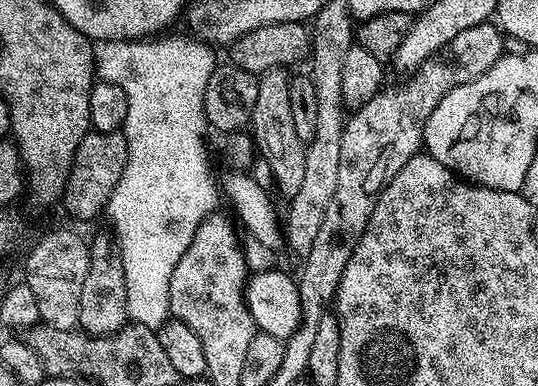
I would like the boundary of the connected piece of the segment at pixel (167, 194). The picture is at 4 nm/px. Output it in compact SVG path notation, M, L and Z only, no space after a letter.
M152 37L147 41L138 39L106 39L97 42L94 47L94 58L96 61L96 75L101 80L118 85L122 93L126 93L126 105L128 106L128 123L136 123L136 135L128 135L128 160L126 169L122 169L122 177L118 185L114 185L114 193L110 197L106 208L106 219L112 222L111 230L114 232L114 243L120 253L122 269L126 275L126 309L128 318L133 323L140 323L144 327L159 329L163 323L167 323L170 318L168 302L170 301L170 273L174 273L174 265L186 253L187 246L194 238L195 230L202 225L205 218L217 210L216 195L218 199L218 189L212 185L212 175L208 172L208 159L204 156L204 131L206 132L206 120L204 117L204 94L206 85L210 81L210 73L218 66L218 59L211 46L196 37L188 39L160 39L164 37Z

